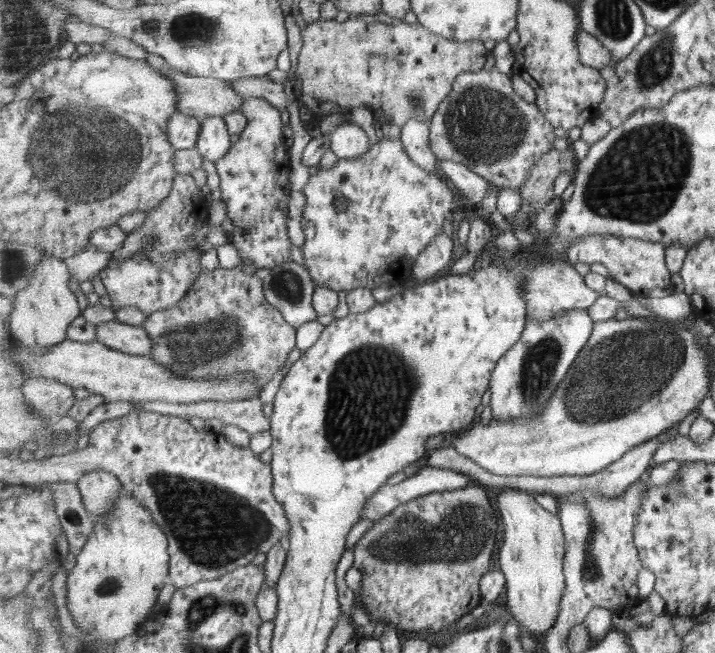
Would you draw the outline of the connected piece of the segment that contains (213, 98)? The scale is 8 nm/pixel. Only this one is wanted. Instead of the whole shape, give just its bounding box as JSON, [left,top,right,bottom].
[161,66,245,120]

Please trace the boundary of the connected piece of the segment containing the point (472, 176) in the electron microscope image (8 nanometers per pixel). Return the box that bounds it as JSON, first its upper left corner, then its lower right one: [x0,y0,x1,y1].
[438,160,496,205]

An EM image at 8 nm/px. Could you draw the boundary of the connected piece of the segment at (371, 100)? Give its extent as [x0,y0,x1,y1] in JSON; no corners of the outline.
[293,18,491,128]

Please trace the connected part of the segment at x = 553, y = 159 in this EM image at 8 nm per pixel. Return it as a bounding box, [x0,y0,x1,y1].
[518,146,578,214]

